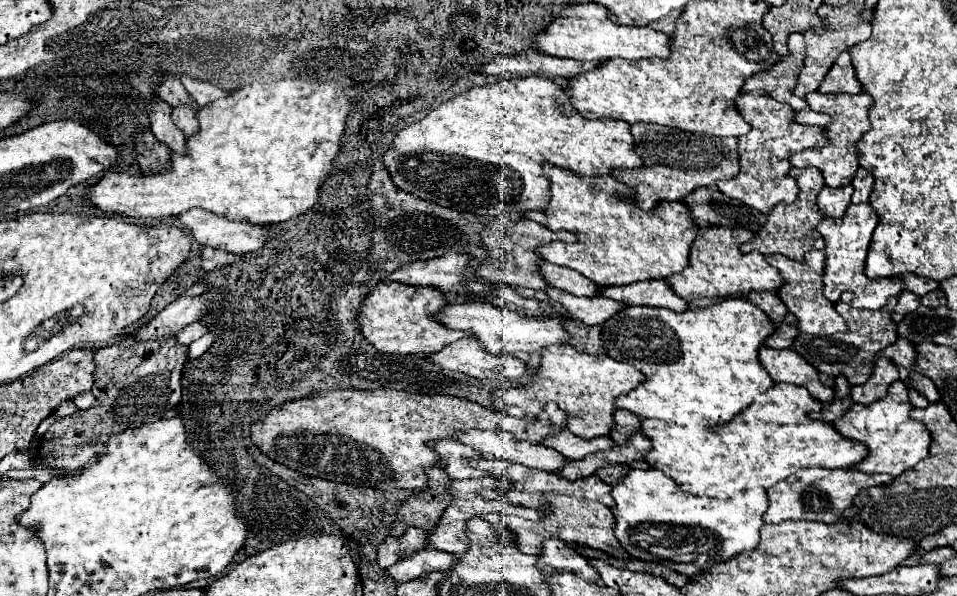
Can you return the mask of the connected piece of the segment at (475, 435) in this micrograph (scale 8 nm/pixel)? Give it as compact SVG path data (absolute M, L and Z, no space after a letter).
M468 431L458 435L458 441L472 445L484 457L508 459L532 469L542 469L556 473L564 469L568 459L552 447L532 445L528 441L518 441L506 431Z

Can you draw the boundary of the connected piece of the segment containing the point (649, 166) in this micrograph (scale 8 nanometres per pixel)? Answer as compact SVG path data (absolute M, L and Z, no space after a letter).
M636 123L632 125L632 135L636 139L636 151L644 161L644 167L638 171L622 171L622 175L614 175L618 181L626 183L628 187L634 187L638 205L644 211L652 211L660 201L678 201L684 203L684 199L696 191L696 187L716 187L718 181L724 179L734 179L740 173L740 153L738 153L738 139L736 137L726 137L718 139L712 135L694 135L686 131L674 131L668 127L658 127L658 125L642 125Z

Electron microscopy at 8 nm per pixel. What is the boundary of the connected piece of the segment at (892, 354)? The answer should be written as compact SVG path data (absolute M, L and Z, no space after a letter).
M900 337L896 343L892 343L890 347L886 347L886 351L882 351L882 355L886 355L888 359L892 359L900 367L900 379L904 383L908 383L906 373L910 373L914 369L914 363L918 359L916 345L910 343L908 339L902 339Z

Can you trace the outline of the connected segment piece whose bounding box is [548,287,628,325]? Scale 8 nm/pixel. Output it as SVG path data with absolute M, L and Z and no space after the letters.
M550 287L548 295L552 299L556 299L558 303L562 303L574 319L578 319L586 325L602 325L628 307L618 301L614 303L614 299L606 299L604 295L576 297L576 295L570 295L570 293L566 293L562 289L554 289L554 287Z

